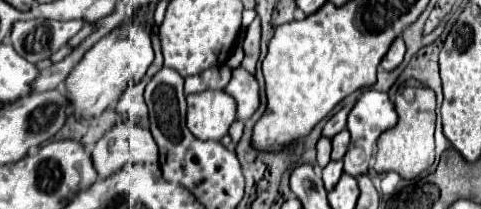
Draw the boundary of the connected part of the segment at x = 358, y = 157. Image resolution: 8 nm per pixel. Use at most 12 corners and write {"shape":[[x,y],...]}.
{"shape":[[366,90],[348,114],[344,172],[362,176],[378,136],[398,120],[386,92]]}

